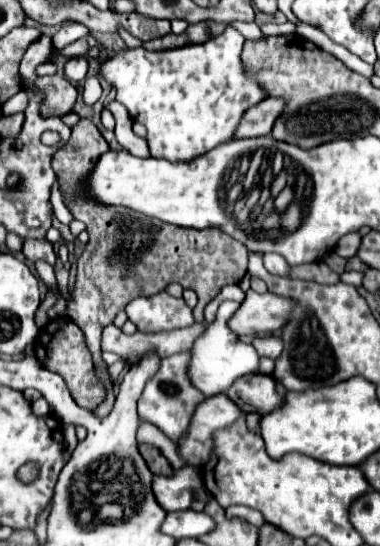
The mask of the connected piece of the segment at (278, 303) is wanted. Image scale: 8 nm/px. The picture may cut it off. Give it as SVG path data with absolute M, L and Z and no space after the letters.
M249 290L245 294L245 300L241 308L231 316L229 328L241 336L241 334L263 334L263 332L273 332L281 330L283 324L289 320L293 302L287 298L279 298L271 292L267 294L257 294Z

